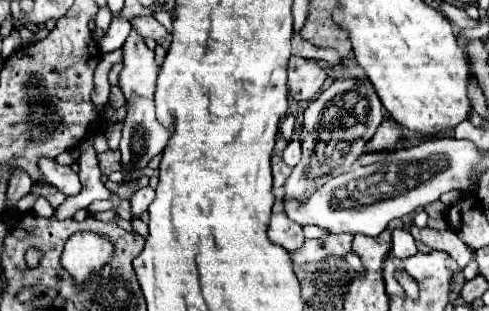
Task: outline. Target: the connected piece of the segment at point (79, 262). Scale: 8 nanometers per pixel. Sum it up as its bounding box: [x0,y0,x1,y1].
[61,232,115,286]

